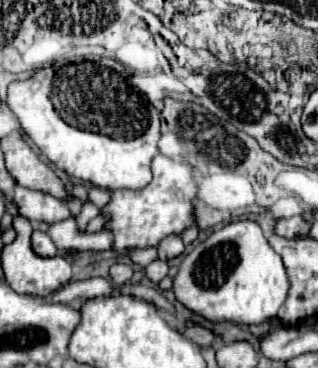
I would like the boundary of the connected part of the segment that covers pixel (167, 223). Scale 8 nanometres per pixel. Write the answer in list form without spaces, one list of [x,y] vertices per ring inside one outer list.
[[[156,155],[152,161],[152,181],[144,189],[118,189],[110,191],[112,201],[104,207],[110,215],[110,223],[106,227],[114,233],[114,251],[124,257],[128,249],[134,247],[158,247],[160,239],[166,235],[180,235],[186,227],[194,225],[192,217],[192,197],[196,193],[196,183],[186,165]]]

